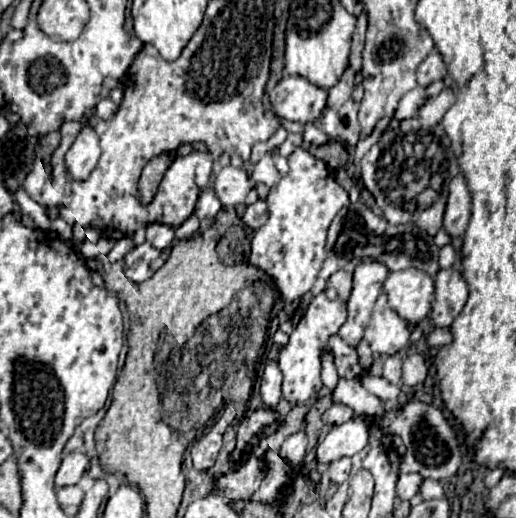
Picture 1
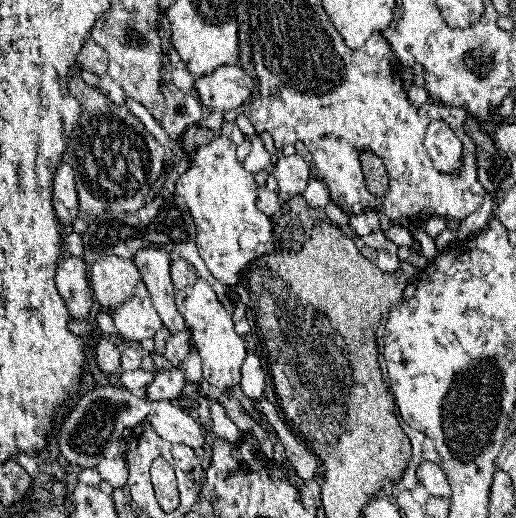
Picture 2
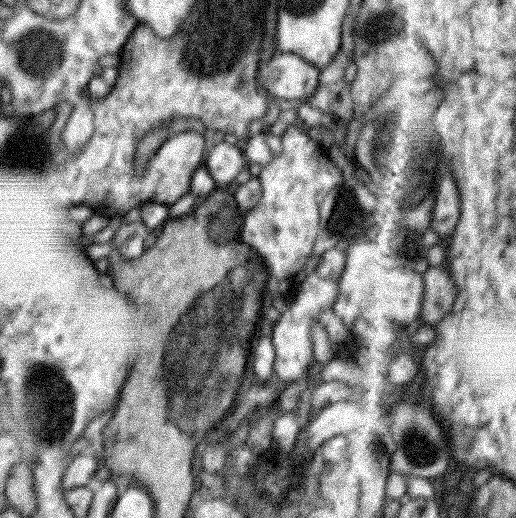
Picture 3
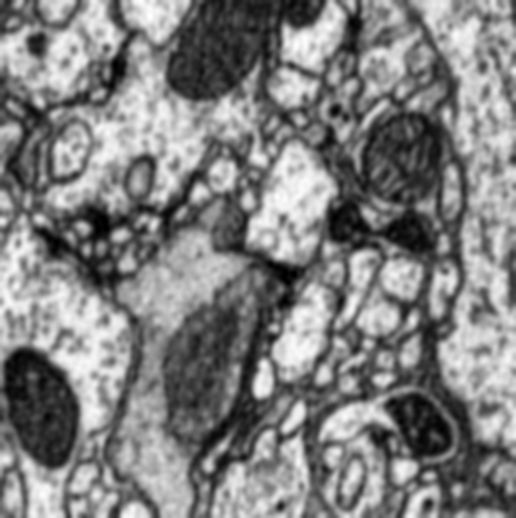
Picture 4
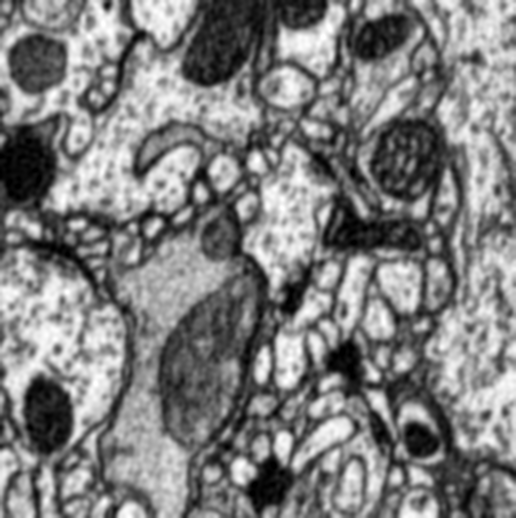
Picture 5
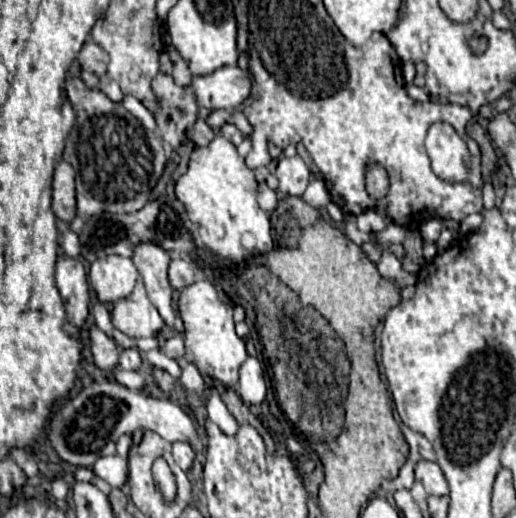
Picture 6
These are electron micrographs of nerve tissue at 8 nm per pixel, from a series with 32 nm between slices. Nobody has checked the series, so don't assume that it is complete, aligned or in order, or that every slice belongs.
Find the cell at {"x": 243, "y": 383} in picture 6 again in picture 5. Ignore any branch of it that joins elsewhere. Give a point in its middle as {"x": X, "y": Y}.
{"x": 262, "y": 361}

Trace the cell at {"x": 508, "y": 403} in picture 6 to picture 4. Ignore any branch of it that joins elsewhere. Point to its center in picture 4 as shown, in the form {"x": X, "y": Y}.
{"x": 58, "y": 355}

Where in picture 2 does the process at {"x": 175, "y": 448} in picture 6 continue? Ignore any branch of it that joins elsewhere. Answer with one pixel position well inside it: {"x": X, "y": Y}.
{"x": 185, "y": 459}

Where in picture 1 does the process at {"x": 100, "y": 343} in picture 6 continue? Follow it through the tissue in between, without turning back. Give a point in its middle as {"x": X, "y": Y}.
{"x": 414, "y": 370}

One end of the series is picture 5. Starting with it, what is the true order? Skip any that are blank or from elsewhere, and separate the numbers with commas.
5, 3, 1, 2, 4, 6

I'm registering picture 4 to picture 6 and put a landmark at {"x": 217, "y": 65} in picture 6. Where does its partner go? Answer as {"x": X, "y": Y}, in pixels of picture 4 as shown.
{"x": 298, "y": 65}

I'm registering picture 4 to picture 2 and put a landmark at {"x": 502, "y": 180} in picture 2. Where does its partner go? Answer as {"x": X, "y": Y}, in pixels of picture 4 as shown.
{"x": 13, "y": 180}

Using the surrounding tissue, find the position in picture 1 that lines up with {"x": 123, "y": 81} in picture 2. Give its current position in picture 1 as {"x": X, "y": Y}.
{"x": 400, "y": 93}

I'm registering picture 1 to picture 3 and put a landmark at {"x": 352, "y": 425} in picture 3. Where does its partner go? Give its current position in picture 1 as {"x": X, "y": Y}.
{"x": 355, "y": 447}

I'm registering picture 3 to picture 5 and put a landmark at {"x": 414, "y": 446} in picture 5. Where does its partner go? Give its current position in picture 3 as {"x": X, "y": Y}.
{"x": 412, "y": 457}

